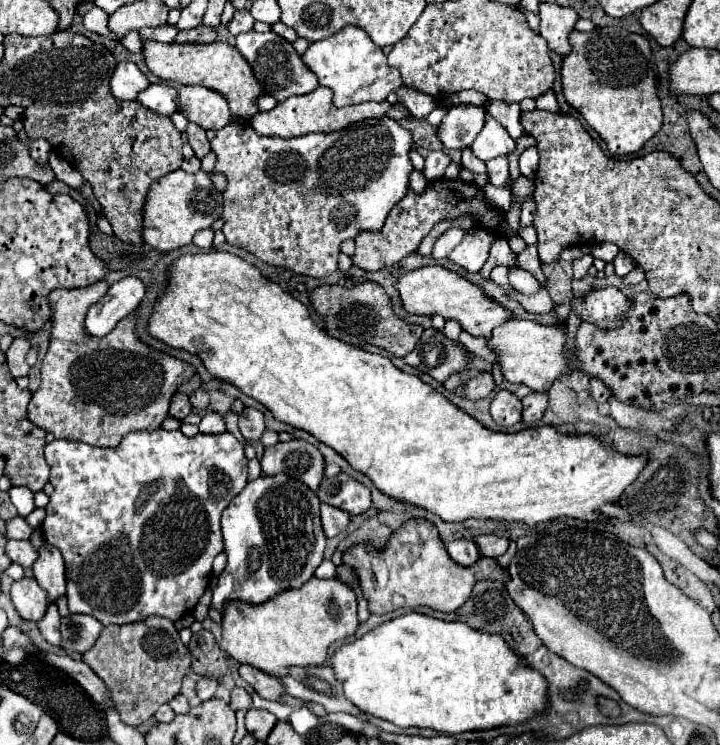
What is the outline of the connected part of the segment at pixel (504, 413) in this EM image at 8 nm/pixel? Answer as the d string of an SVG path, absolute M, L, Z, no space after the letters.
M500 390L490 404L490 416L500 426L512 426L520 422L520 400L506 390Z

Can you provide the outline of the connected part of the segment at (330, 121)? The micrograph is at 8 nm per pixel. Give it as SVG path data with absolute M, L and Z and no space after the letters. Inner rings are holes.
M318 86L310 94L302 96L290 96L284 102L278 102L272 110L268 112L258 112L254 118L250 118L250 126L262 134L262 136L278 136L278 138L296 138L304 136L310 132L336 132L342 130L354 122L366 120L366 118L378 118L386 116L390 104L388 102L362 102L356 106L346 106L346 108L336 108L332 106L332 96L328 88Z

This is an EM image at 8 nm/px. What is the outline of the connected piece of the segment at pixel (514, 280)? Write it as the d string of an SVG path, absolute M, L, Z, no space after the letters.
M510 268L510 284L514 290L518 290L522 294L540 290L540 282L528 270L522 270L522 268Z

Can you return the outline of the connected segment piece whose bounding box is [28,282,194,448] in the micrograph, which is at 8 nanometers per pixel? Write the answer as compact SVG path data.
M96 282L96 284L90 284L86 288L74 288L74 290L68 290L68 288L58 288L50 294L50 304L52 304L52 338L50 338L50 348L42 360L42 384L40 388L32 394L32 400L30 400L30 406L28 406L28 418L32 424L40 426L42 430L46 432L52 432L56 438L70 438L70 440L78 440L78 442L88 442L92 446L102 446L102 448L108 448L108 446L116 446L120 442L120 438L124 438L124 434L130 434L130 432L136 432L136 430L154 430L154 428L160 428L160 422L168 416L168 406L170 406L170 398L176 394L178 386L188 382L192 376L194 376L194 368L188 366L186 362L180 362L172 356L166 356L162 352L156 352L152 348L148 348L146 344L142 344L134 332L134 314L124 318L122 322L116 324L116 328L104 336L104 338L94 338L90 336L86 330L84 330L84 316L88 312L88 308L92 304L96 304L108 290L108 284L106 282Z

